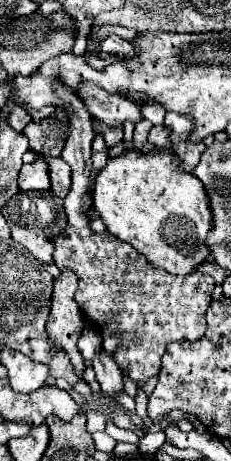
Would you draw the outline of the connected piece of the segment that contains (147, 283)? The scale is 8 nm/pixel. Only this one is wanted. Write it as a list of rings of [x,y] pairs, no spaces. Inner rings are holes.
[[[55,83],[55,91],[57,95],[67,101],[73,107],[73,113],[69,113],[69,121],[71,121],[71,133],[69,139],[65,143],[65,149],[61,153],[61,157],[71,165],[73,175],[71,175],[71,189],[65,195],[65,213],[67,213],[67,229],[57,235],[55,239],[55,265],[59,269],[69,269],[79,277],[79,287],[75,293],[75,301],[83,313],[83,317],[87,321],[91,321],[93,329],[99,331],[101,337],[111,337],[117,335],[119,337],[119,347],[113,353],[113,359],[117,361],[117,365],[121,365],[123,375],[127,375],[135,385],[145,385],[149,379],[159,373],[161,369],[161,357],[165,353],[165,349],[175,343],[175,341],[199,341],[207,329],[207,321],[205,321],[205,311],[211,303],[211,291],[215,281],[209,275],[203,275],[199,271],[189,273],[189,275],[169,275],[161,269],[153,269],[141,255],[137,255],[133,251],[131,245],[119,241],[117,237],[113,237],[111,233],[93,233],[89,227],[89,211],[91,211],[91,143],[93,143],[93,117],[89,117],[89,111],[85,107],[85,103],[67,87],[61,87]]]

